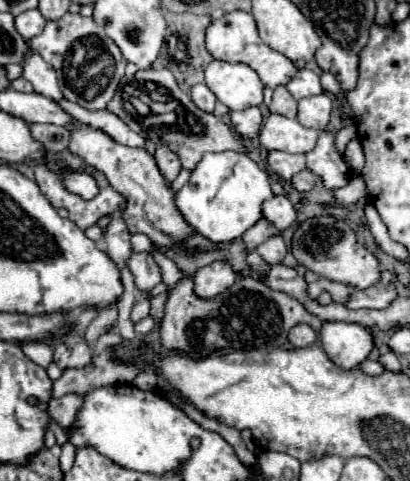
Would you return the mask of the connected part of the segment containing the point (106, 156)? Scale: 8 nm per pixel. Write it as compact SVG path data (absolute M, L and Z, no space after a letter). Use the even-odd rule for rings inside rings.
M74 121L72 141L68 149L72 155L84 159L90 167L102 171L108 183L126 197L126 209L122 217L130 233L144 233L152 237L156 245L166 247L178 245L178 241L186 241L186 237L194 237L194 227L186 225L186 219L182 217L182 213L178 213L178 207L174 205L176 191L172 191L172 185L162 177L154 155L150 155L144 147L120 145L106 133Z

